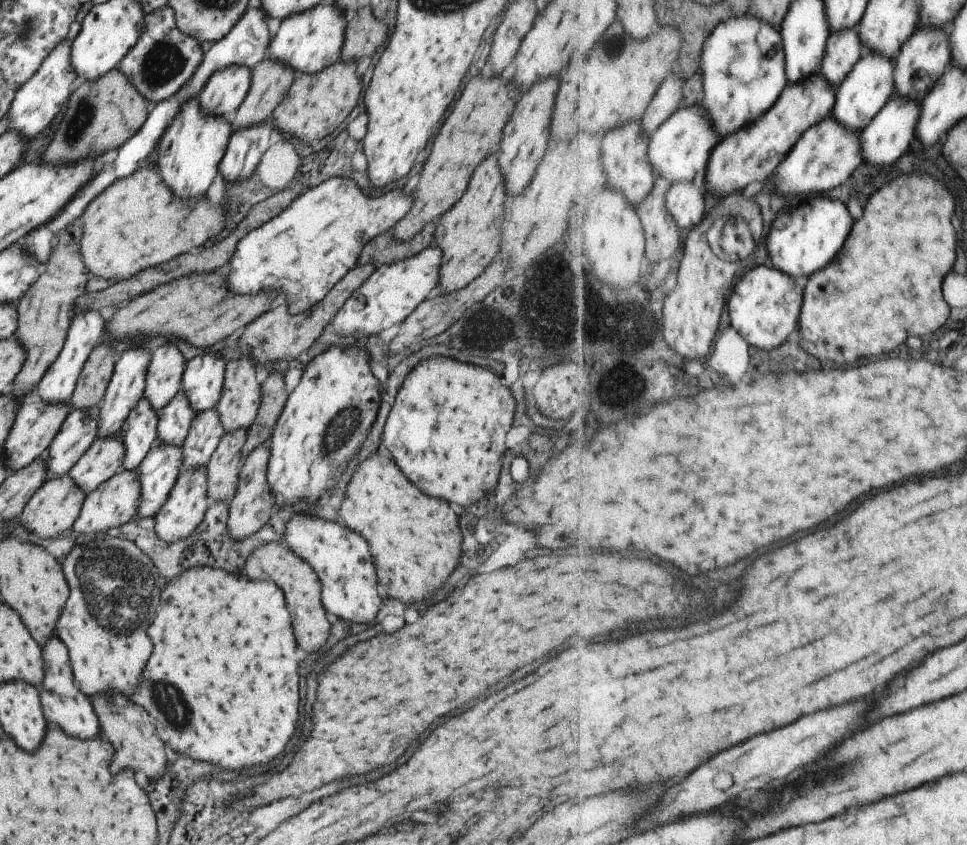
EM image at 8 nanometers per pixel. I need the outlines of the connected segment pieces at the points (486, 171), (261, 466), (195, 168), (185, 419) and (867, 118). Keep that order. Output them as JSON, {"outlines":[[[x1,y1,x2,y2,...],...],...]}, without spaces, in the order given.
{"outlines":[[[494,151,477,164,461,198,435,221,432,245,437,245,442,252,436,292,462,289,491,264,493,256,500,255,503,202,508,195,497,168,497,157]],[[263,441,256,446,245,458,238,472,236,491,228,503,228,517,226,529,229,536,241,540,257,532,265,523,270,522,271,508,276,504,274,494,270,491,266,481,266,466,269,458,270,442]],[[197,96,182,102,182,105,179,106,179,112,170,120,168,127,163,130,157,141,156,166,158,174,177,198,191,201,195,197,203,197,203,194,209,193,231,131,230,124,223,117,213,113,204,113,200,109]],[[180,388,179,392,157,412,157,440,181,447,194,413,194,410,189,406,186,394]],[[865,51,849,76,837,88,838,98,833,117,851,130,863,131,866,126,869,126,896,94,894,60,879,51]]]}

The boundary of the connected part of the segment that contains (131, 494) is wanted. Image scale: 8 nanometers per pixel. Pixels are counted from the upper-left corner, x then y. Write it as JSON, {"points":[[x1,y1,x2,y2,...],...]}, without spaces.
{"points":[[120,468,113,476,97,486,95,490,86,494,70,531,77,534,81,532,81,534,101,536,109,528,121,526,121,524,127,523,137,516,139,503,140,484,135,471]]}

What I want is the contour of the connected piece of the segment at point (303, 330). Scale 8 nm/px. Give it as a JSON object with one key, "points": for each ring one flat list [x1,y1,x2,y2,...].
{"points":[[373,263,357,264,347,274,344,274,344,277,335,286,332,286,319,302,308,306,307,310,302,310,301,313,292,315,288,311,288,304,281,298,278,306,250,321,237,339,237,346,248,351,253,356,254,362,258,364,273,362,273,360,290,361,313,344,313,341,323,332,323,328,329,326,330,320,337,314,340,306,343,306,347,297,361,286,361,283,375,268]]}

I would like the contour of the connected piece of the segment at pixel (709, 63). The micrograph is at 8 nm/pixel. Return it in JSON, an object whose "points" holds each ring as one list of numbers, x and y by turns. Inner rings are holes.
{"points":[[755,14,733,17,718,25,706,40,702,56,704,72,704,100,701,104,708,110,721,139,737,133,747,125,759,120,763,114,774,108,774,104,785,92,788,85,786,54,782,31]]}

